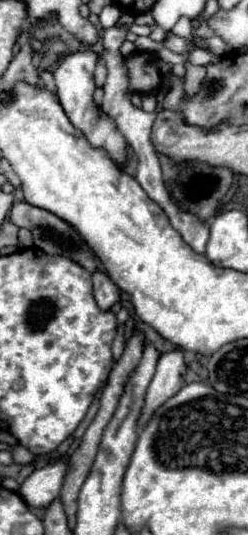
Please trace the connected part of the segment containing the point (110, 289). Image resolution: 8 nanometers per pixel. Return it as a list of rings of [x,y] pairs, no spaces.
[[[99,270],[93,274],[93,294],[101,310],[111,310],[111,306],[119,302],[119,288],[109,280],[107,274]]]

